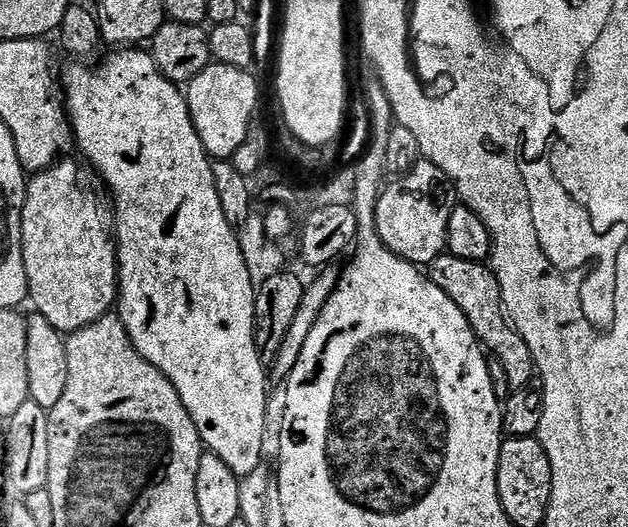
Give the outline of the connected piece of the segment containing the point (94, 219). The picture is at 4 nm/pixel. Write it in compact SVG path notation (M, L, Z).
M62 159L47 171L32 174L25 187L21 216L21 246L29 284L28 300L31 305L33 301L32 308L63 335L98 321L114 308L119 296L113 199L96 169L80 160L69 160Z

